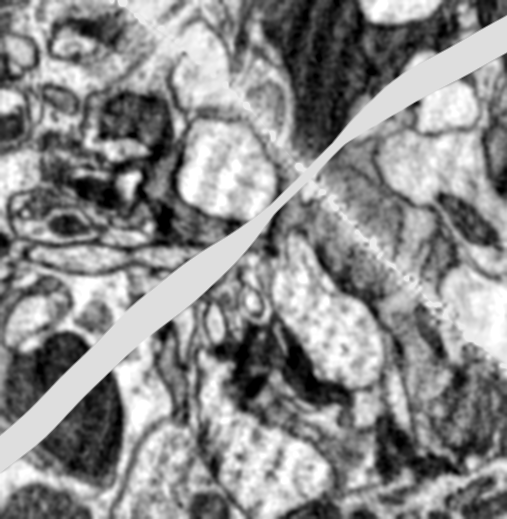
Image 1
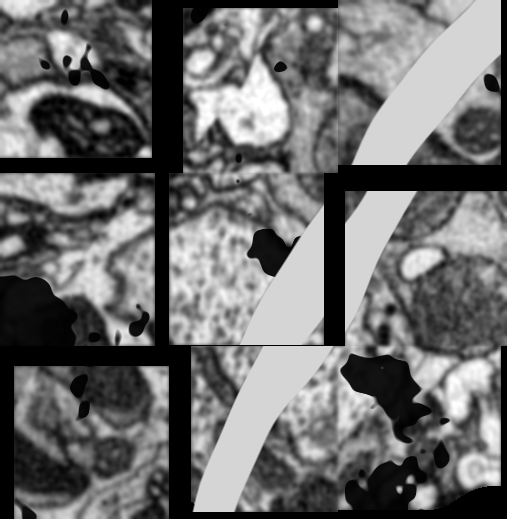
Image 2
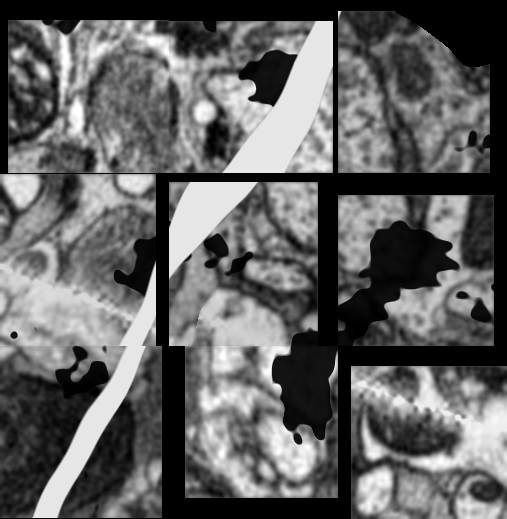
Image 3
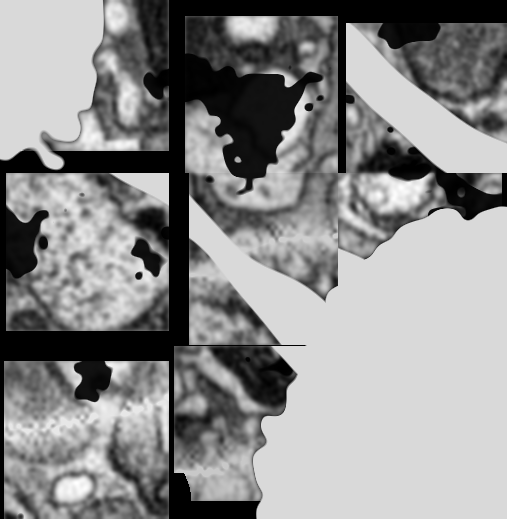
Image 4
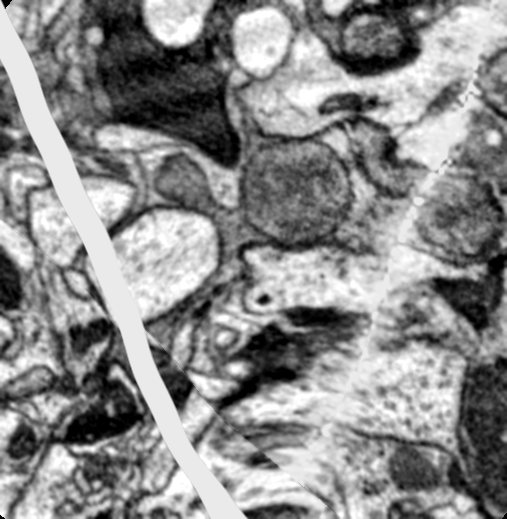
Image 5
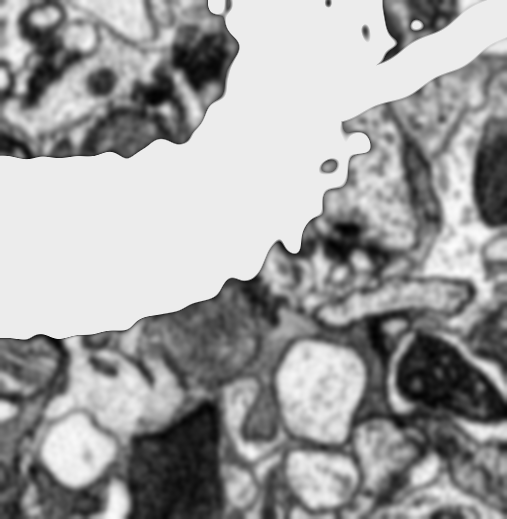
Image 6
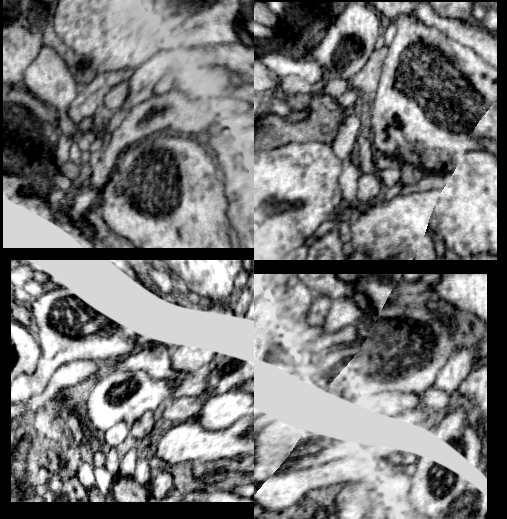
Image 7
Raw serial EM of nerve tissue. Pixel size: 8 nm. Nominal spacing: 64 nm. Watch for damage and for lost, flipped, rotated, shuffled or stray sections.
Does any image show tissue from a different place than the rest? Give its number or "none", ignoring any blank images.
7

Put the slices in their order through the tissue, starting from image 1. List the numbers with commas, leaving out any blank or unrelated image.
1, 5, 6, 4, 3, 2

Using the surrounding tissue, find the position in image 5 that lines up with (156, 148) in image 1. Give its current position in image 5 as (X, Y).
(109, 343)

